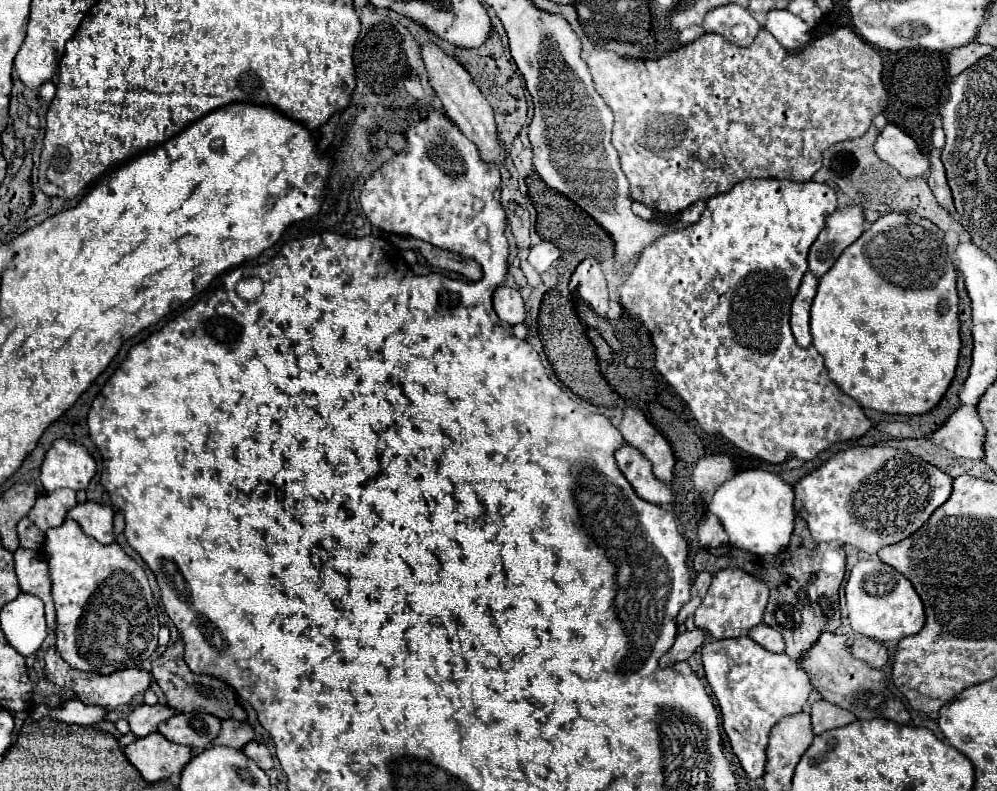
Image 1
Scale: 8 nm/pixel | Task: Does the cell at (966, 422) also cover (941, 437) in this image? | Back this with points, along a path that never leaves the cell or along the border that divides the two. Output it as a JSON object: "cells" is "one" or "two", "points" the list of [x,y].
{"cells":"one","points":[[953,428]]}

